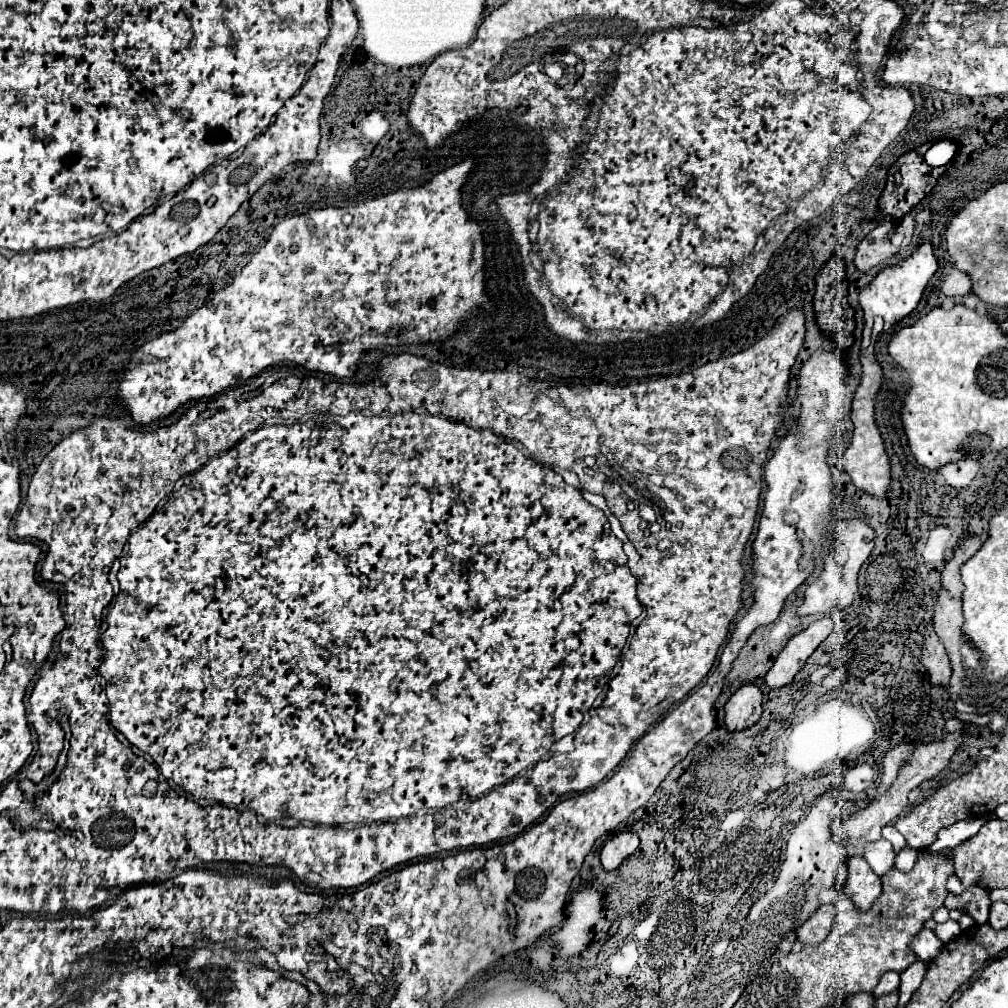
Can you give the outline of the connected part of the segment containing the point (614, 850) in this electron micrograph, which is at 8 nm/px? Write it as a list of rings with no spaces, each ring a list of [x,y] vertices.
[[[622,832],[622,834],[616,834],[614,838],[610,838],[602,852],[600,852],[600,862],[602,862],[602,868],[604,870],[614,870],[618,868],[636,848],[638,848],[640,840],[634,832]]]

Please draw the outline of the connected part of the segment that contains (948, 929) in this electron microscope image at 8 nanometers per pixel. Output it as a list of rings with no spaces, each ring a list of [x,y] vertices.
[[[948,920],[948,922],[944,922],[944,924],[936,924],[936,928],[934,928],[934,934],[936,934],[944,944],[950,942],[950,938],[956,938],[960,932],[962,932],[962,930],[960,930],[958,922],[954,922],[954,920]]]

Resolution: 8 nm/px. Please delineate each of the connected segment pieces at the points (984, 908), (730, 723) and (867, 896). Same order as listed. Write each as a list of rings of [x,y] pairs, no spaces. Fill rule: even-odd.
[[[972,886],[960,895],[948,894],[944,900],[948,910],[964,910],[978,926],[988,921],[990,904],[989,892],[979,886]]]
[[[742,684],[736,694],[726,702],[726,726],[728,730],[744,730],[758,722],[762,716],[762,690],[754,684]]]
[[[852,856],[846,862],[846,878],[838,884],[838,892],[854,902],[856,910],[866,912],[882,892],[882,880],[876,876],[862,856]]]

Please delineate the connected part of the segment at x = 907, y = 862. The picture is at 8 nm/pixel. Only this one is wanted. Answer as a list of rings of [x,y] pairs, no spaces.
[[[908,846],[904,850],[900,850],[900,854],[896,856],[896,868],[902,872],[910,872],[918,860],[918,850],[910,850]]]

